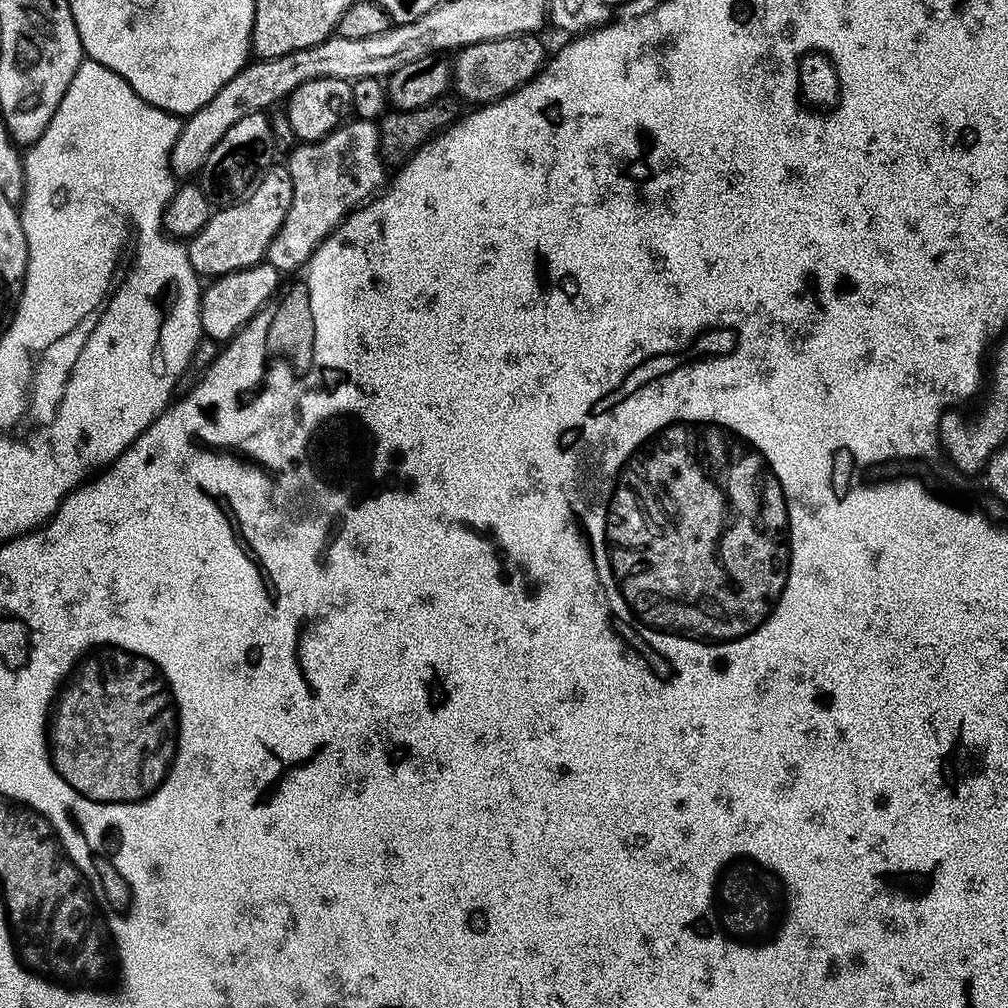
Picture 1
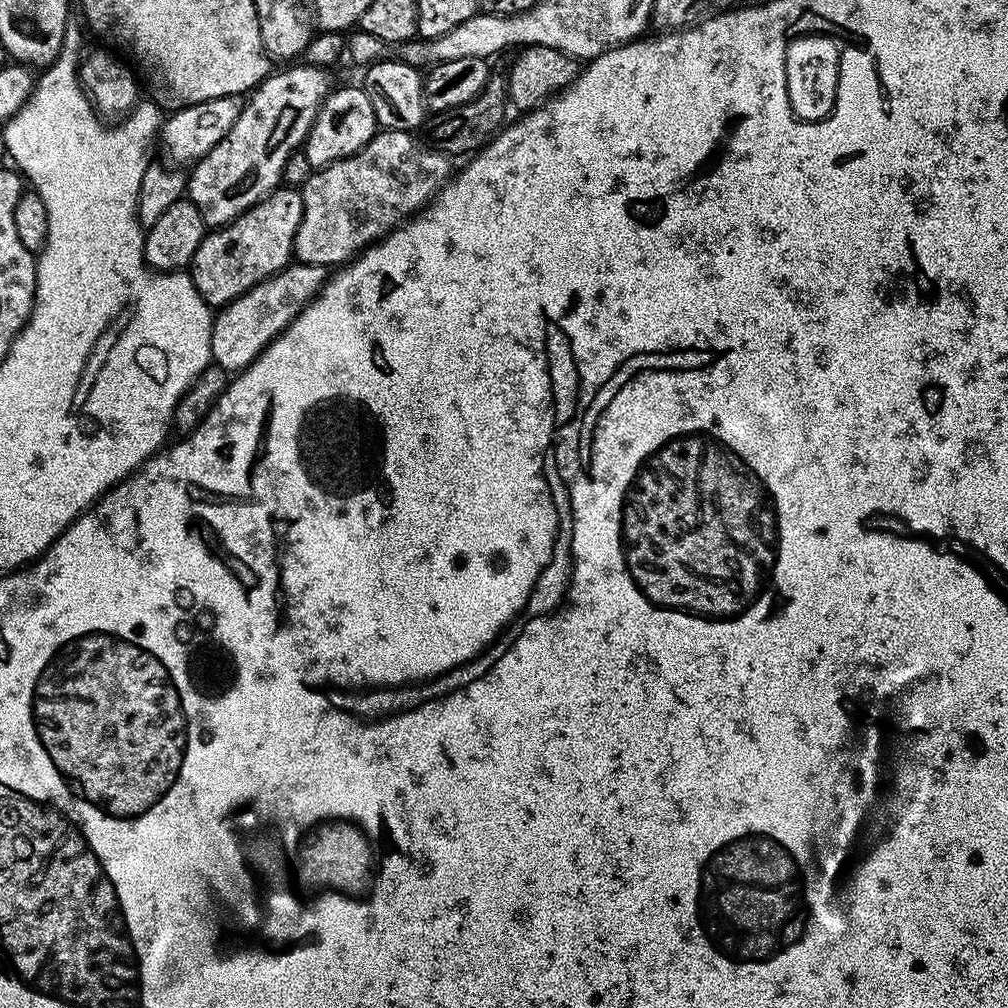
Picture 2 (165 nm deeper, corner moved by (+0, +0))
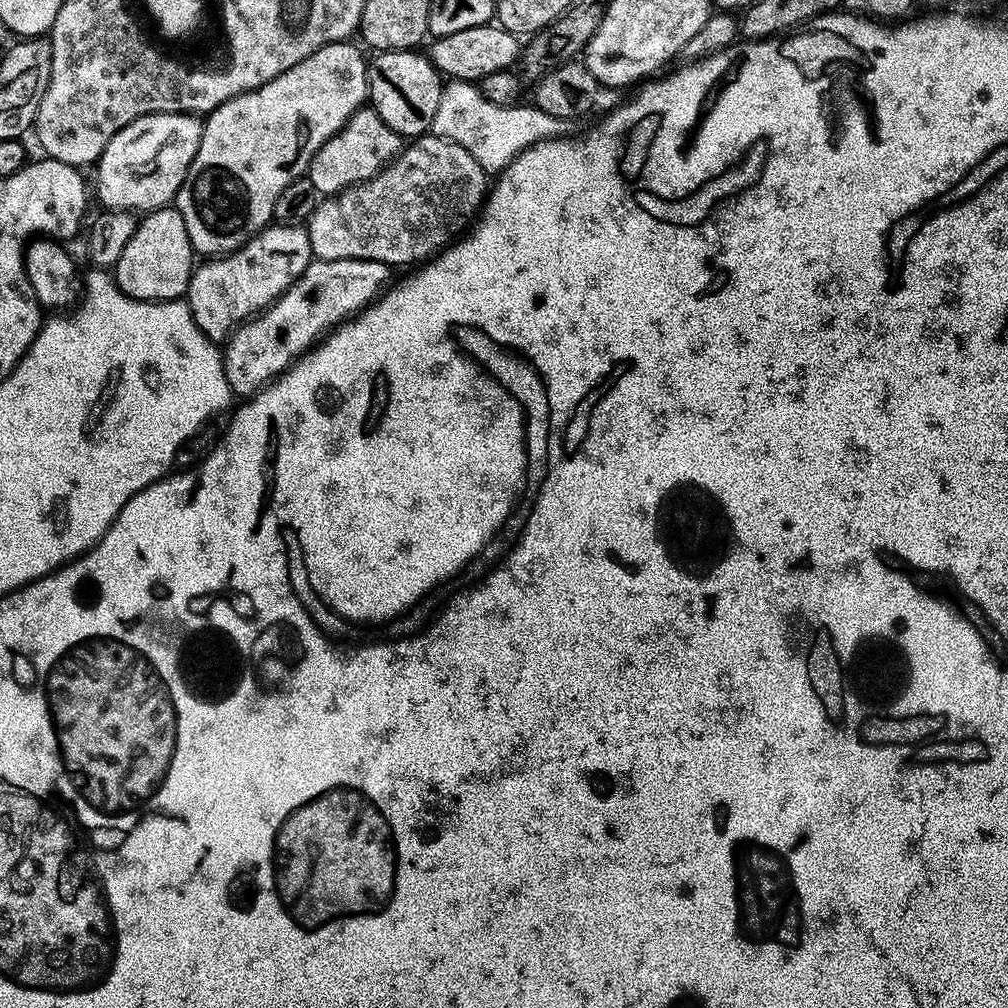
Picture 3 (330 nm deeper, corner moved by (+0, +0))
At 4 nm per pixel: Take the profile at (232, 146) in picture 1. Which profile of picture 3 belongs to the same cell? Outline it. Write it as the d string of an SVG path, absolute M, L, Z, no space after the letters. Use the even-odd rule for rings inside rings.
M341 42L338 44L324 44L318 50L314 50L314 54L302 58L302 62L290 66L290 70L278 74L276 78L266 82L261 88L255 88L249 92L231 96L226 102L222 102L217 106L213 112L207 113L200 130L198 154L194 154L194 162L190 162L190 170L186 174L186 178L182 182L182 186L178 190L174 201L174 206L182 214L182 222L186 222L186 234L190 234L193 253L200 258L224 256L228 252L241 248L247 240L254 238L263 228L273 223L274 204L278 199L278 194L281 194L286 186L290 186L292 182L307 173L310 162L316 157L318 149L344 127L349 117L365 107L367 100L368 69L366 67L366 56L363 56L352 45L352 42Z

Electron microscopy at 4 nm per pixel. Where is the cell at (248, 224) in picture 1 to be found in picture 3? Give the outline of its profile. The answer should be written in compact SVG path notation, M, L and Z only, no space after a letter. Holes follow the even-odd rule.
M273 222L254 238L247 240L238 250L197 263L193 267L192 277L188 283L186 303L198 330L202 330L213 342L227 341L229 335L235 332L244 321L260 315L264 309L270 307L302 275L313 259L307 227L299 223Z

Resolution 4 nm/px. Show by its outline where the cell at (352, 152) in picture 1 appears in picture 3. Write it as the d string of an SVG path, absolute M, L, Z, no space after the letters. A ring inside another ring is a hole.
M433 134L415 137L409 144L412 145L410 145L409 148L407 145L395 160L390 161L386 167L381 168L378 174L374 174L374 178L370 178L361 184L350 186L346 190L337 192L335 196L321 199L319 203L317 203L316 208L306 221L310 246L312 247L312 254L315 259L345 260L346 258L354 258L355 260L382 262L389 266L395 266L395 264L412 264L408 266L416 266L447 248L450 242L455 241L457 237L477 219L478 213L483 209L485 199L490 191L490 176L489 173L484 170L483 166L475 160L473 154L470 154L468 150L460 146L458 142L450 141L444 137L438 137Z

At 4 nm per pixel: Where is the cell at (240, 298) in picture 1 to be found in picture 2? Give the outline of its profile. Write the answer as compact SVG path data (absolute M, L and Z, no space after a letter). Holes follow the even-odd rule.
M289 262L282 271L258 282L258 286L224 305L215 313L212 322L212 364L224 368L229 374L239 374L250 367L268 343L283 334L298 313L317 296L329 275L329 269L322 264Z

